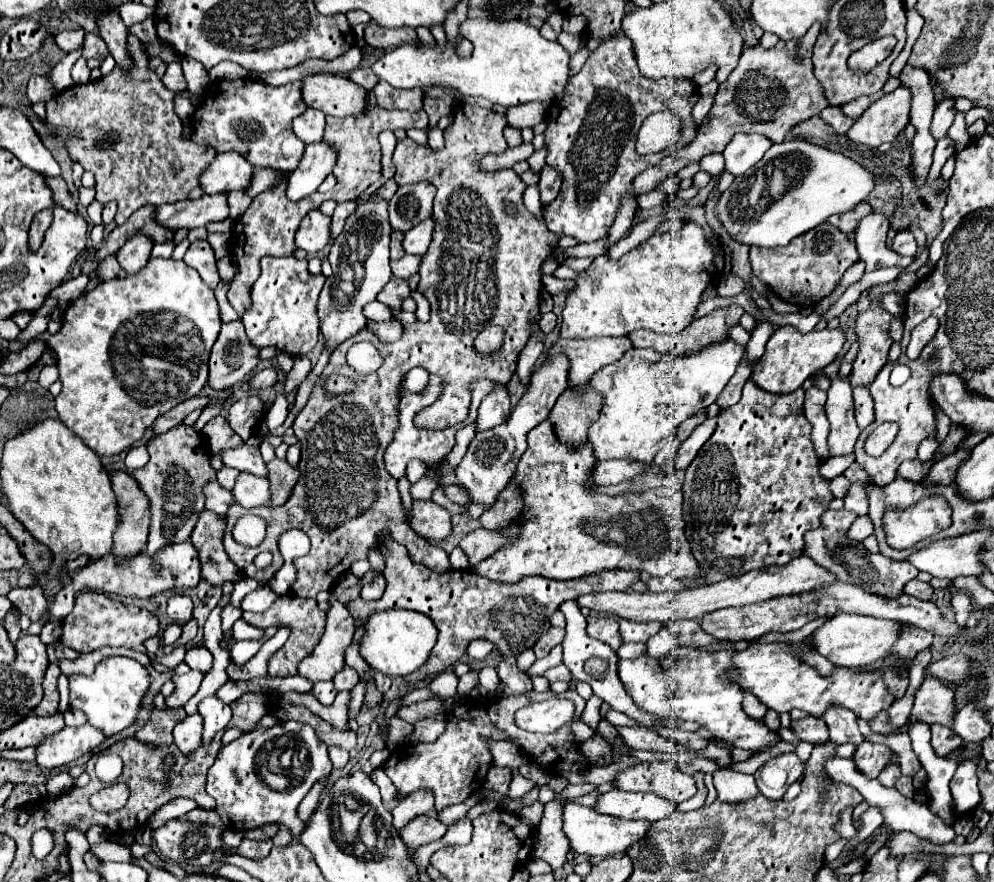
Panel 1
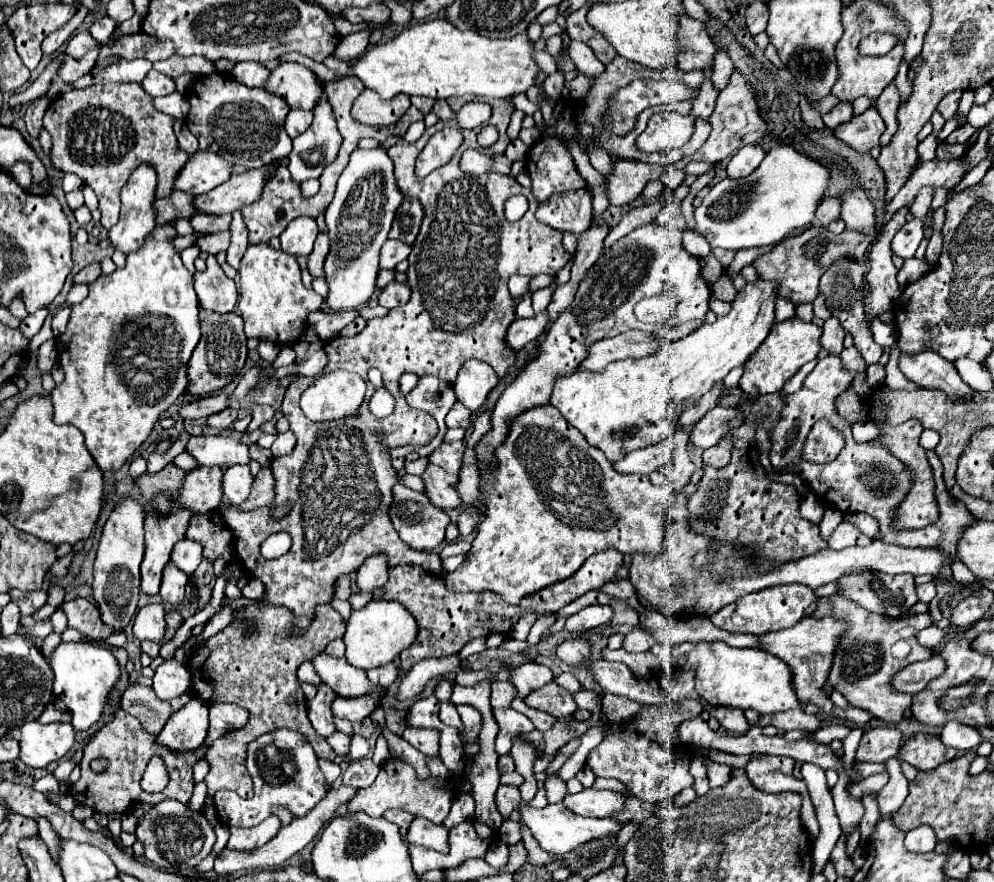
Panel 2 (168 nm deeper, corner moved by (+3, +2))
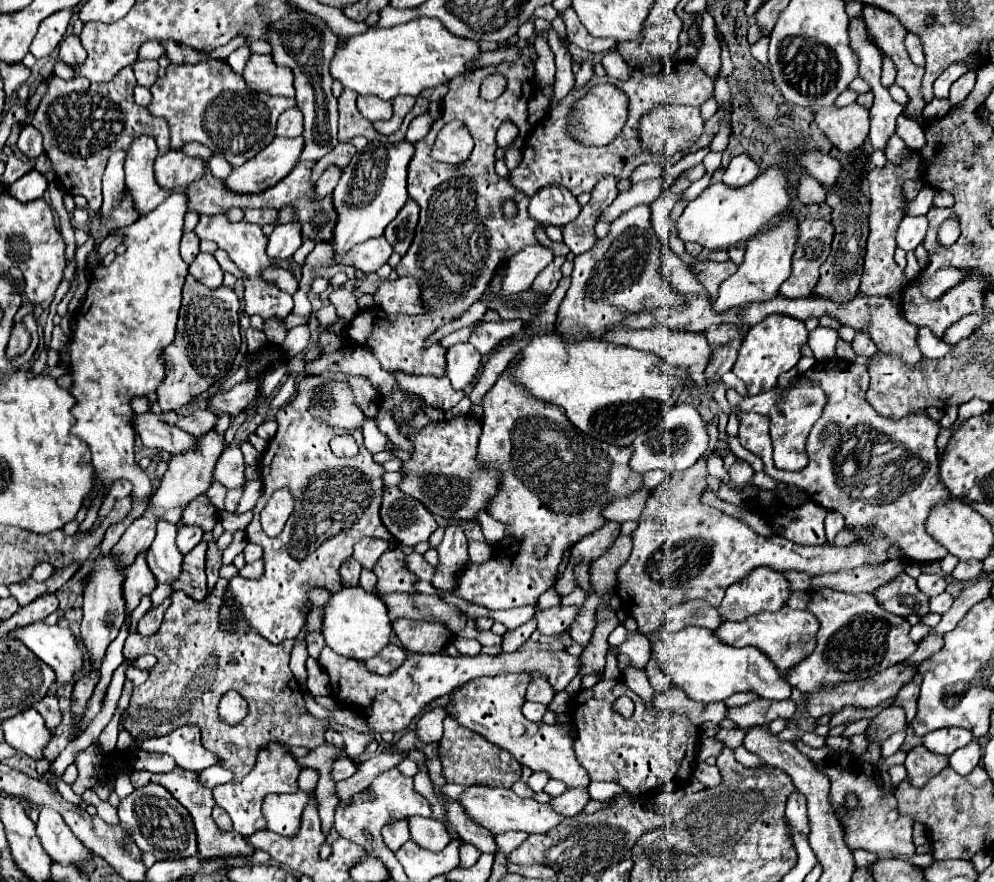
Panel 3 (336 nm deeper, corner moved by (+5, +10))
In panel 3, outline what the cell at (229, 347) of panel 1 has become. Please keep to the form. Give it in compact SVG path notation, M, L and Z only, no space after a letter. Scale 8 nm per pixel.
M187 276L183 286L183 304L177 320L175 340L163 350L165 378L157 386L159 408L163 412L179 410L193 398L207 392L215 382L227 376L239 352L239 298L229 286L209 290L205 284Z

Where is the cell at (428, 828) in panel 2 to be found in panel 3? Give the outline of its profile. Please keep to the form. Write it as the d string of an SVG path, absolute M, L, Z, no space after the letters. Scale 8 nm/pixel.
M413 816L409 818L409 830L411 830L411 840L431 852L441 852L451 842L447 828L435 818Z

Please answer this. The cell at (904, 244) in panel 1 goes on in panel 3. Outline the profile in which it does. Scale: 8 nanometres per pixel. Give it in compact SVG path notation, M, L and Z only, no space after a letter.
M905 216L897 230L897 246L905 252L915 250L927 232L927 218L925 216Z

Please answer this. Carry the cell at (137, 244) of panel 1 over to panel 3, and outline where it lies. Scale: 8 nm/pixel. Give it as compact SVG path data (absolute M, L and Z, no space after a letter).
M141 136L131 142L125 158L125 186L135 200L135 210L139 214L151 212L171 194L161 190L155 182L153 162L157 154L159 152L155 140L149 136Z

